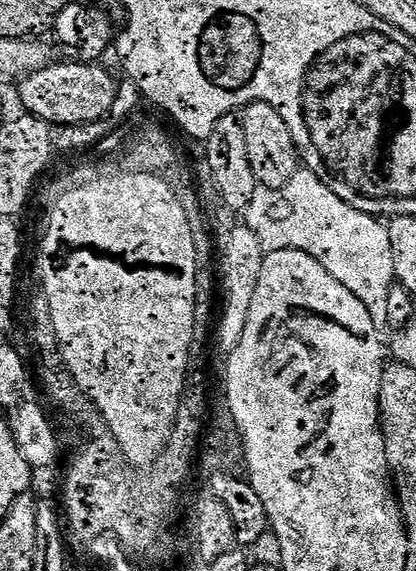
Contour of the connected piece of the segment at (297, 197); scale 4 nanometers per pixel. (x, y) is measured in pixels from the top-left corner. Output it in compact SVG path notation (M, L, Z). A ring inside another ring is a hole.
M307 168L297 169L296 174L284 187L277 190L257 189L252 201L249 202L247 210L243 211L242 218L247 228L254 232L258 243L264 249L265 254L278 252L279 250L301 250L310 256L314 256L324 265L326 272L334 276L370 312L370 316L378 324L388 321L388 300L392 284L394 286L394 252L392 251L392 240L389 227L380 223L373 215L363 214L355 210L343 197L335 194L337 191L317 171Z

